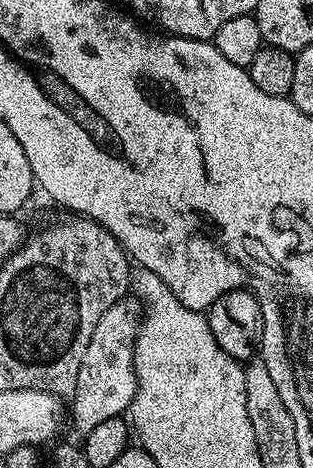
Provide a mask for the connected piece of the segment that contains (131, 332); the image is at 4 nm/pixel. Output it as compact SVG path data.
M124 300L104 312L83 354L76 378L75 394L70 397L73 426L80 437L85 437L107 418L124 415L133 403L137 379L134 372L134 340L140 324L139 310Z

